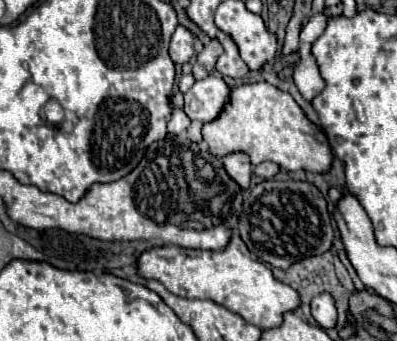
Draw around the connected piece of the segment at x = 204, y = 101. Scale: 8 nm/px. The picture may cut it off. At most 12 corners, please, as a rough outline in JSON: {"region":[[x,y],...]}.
{"region":[[220,75],[196,81],[184,93],[184,113],[210,123],[230,101]]}

